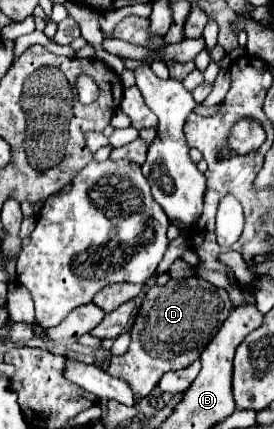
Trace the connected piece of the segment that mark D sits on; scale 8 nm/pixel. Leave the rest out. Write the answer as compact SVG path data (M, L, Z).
M196 276L170 280L166 286L152 286L142 298L138 316L132 324L132 340L128 352L114 356L106 372L126 380L138 402L150 394L162 374L188 368L192 362L196 362L200 358L200 352L228 318L230 310L232 302L228 292Z

